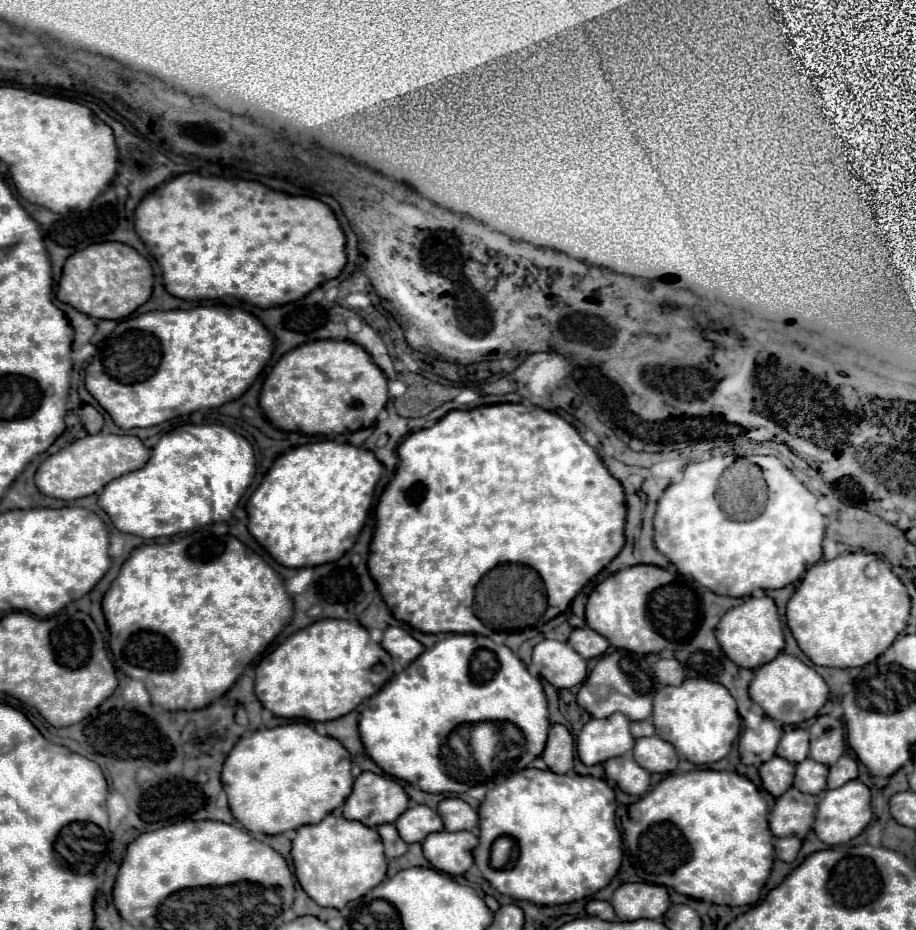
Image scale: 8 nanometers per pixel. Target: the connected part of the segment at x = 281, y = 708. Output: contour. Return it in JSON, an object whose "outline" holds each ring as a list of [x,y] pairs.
{"outline":[[[326,618],[282,642],[256,666],[256,696],[274,716],[328,722],[350,714],[366,698],[374,696],[370,670],[388,652],[372,642],[368,630],[357,621]]]}

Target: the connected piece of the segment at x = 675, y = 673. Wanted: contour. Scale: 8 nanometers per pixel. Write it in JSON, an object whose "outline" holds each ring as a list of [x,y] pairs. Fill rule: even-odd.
{"outline":[[[660,658],[654,670],[660,684],[682,684],[684,680],[684,668],[676,658],[668,658],[668,660]]]}

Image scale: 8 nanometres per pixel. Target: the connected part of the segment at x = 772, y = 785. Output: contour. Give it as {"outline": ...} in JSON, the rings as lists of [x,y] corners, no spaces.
{"outline":[[[774,756],[774,760],[768,760],[766,764],[760,766],[760,778],[764,788],[772,796],[782,796],[794,782],[794,764],[788,760],[782,760],[780,756]]]}

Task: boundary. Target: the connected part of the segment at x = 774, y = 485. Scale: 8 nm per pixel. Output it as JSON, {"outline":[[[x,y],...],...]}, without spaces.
{"outline":[[[734,456],[710,458],[704,462],[694,462],[684,468],[680,482],[670,484],[662,498],[658,500],[658,510],[654,516],[654,546],[676,566],[680,574],[694,580],[700,586],[712,590],[720,596],[742,598],[750,596],[756,588],[772,590],[784,588],[796,582],[808,566],[816,564],[822,558],[822,541],[824,540],[824,516],[816,508],[816,496],[794,478],[794,474],[776,458],[776,456],[752,456],[752,462],[758,464],[764,472],[768,484],[768,502],[764,512],[750,522],[730,520],[718,506],[716,486],[724,468]]]}

